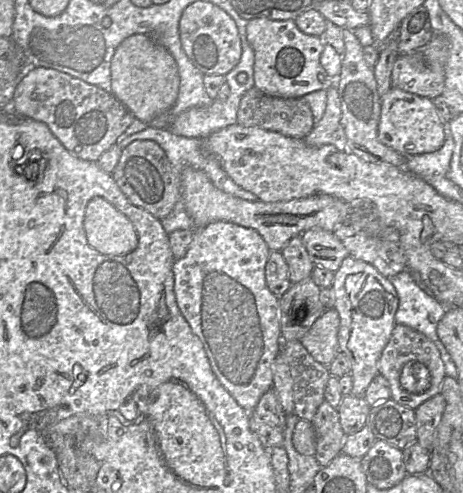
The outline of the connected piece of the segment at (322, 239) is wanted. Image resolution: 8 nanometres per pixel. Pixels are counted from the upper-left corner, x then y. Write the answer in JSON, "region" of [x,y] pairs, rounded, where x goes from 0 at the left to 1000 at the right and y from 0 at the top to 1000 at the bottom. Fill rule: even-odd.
{"region":[[[676,462],[648,479],[676,535],[719,554],[754,517],[745,499],[717,469]]]}

